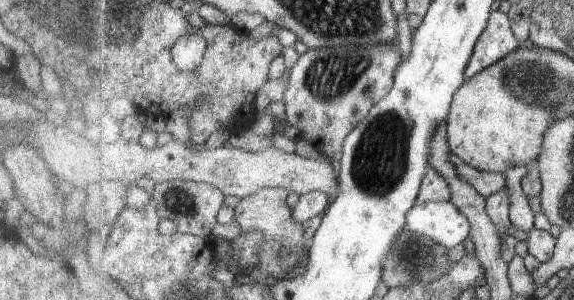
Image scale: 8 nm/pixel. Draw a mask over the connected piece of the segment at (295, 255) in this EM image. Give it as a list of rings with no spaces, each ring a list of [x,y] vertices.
[[[266,187],[261,188],[249,197],[244,197],[234,208],[234,219],[238,222],[242,232],[262,231],[266,236],[266,242],[261,248],[261,262],[260,266],[256,267],[273,275],[277,280],[285,278],[290,279],[290,274],[294,274],[294,270],[298,270],[298,258],[302,256],[302,248],[306,248],[308,255],[308,248],[311,241],[306,241],[304,238],[304,228],[300,223],[292,220],[292,209],[288,206],[287,198],[292,192],[282,187]]]

